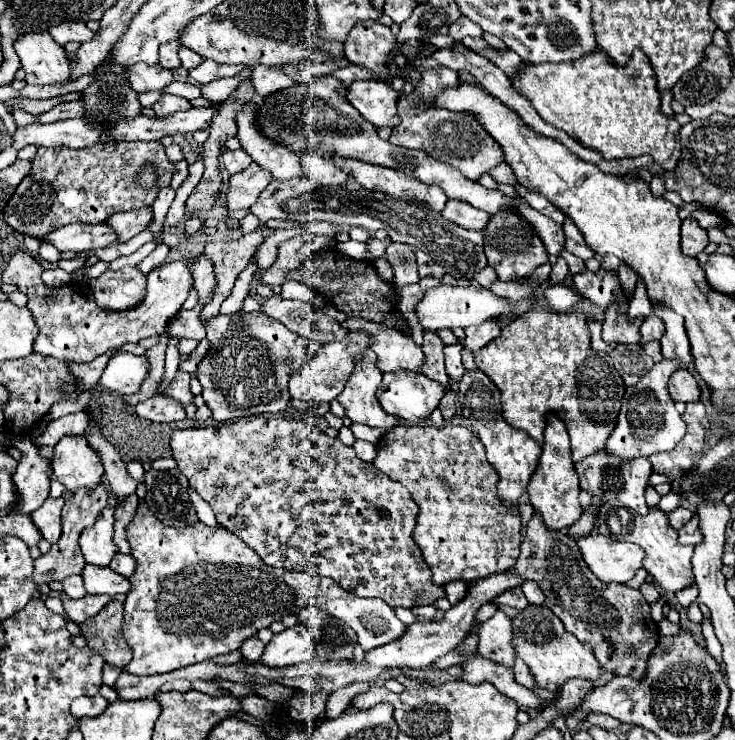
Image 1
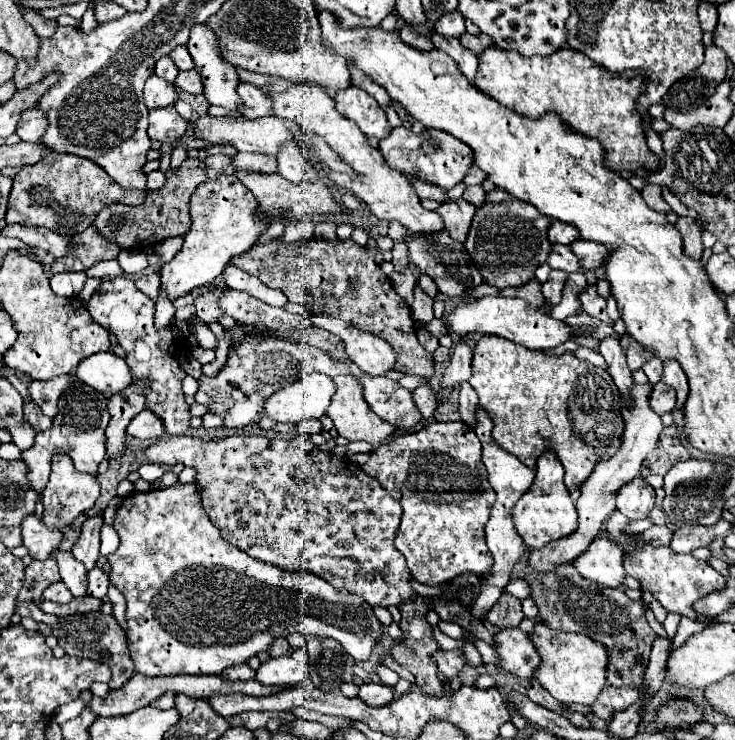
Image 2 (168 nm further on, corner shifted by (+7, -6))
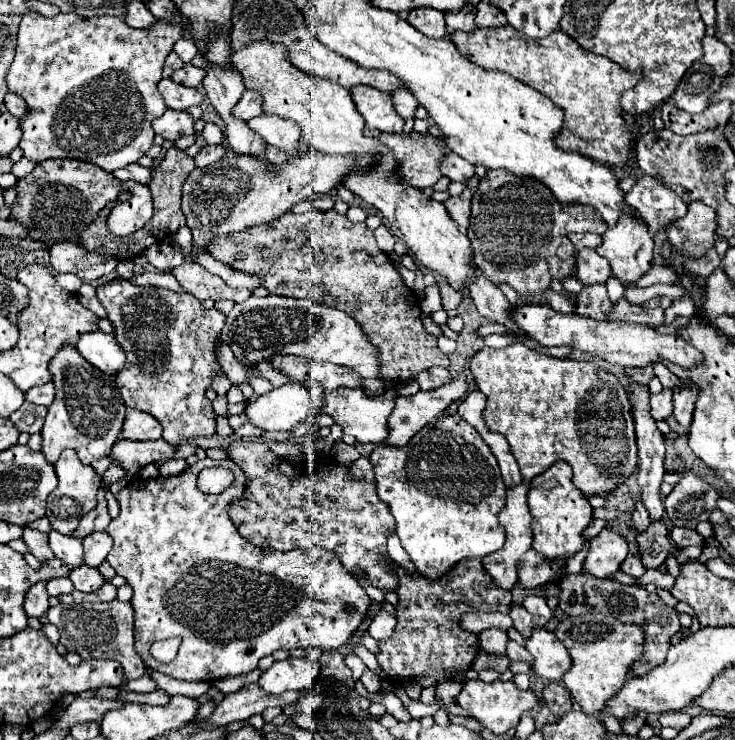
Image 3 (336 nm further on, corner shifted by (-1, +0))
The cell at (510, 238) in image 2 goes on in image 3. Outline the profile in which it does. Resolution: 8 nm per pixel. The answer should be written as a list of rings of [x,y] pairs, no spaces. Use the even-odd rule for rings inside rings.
[[[488,170],[472,196],[472,214],[468,240],[474,248],[474,262],[492,284],[512,286],[524,300],[534,300],[550,288],[552,280],[564,280],[576,274],[576,254],[568,240],[572,232],[604,234],[608,224],[588,204],[562,204],[542,182],[528,176],[514,176],[506,170]]]

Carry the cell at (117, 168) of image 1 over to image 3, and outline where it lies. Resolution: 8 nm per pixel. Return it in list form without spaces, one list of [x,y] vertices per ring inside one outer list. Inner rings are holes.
[[[44,160],[34,170],[16,182],[16,200],[10,208],[10,220],[20,222],[28,232],[28,240],[56,244],[72,242],[94,216],[124,190],[132,192],[134,182],[120,182],[96,164],[82,160]],[[62,212],[62,214],[60,214]]]

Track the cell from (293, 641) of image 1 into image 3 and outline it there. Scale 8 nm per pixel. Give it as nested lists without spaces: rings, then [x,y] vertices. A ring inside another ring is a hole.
[[[286,658],[274,662],[260,676],[260,686],[268,694],[282,694],[286,690],[310,689],[318,679],[320,666],[308,658]]]

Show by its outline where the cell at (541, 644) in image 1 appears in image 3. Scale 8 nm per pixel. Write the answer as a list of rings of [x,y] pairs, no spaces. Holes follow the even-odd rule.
[[[596,610],[582,616],[564,618],[556,626],[554,634],[572,656],[572,668],[566,674],[566,678],[562,678],[562,682],[566,684],[568,692],[586,714],[598,716],[606,700],[614,696],[614,692],[618,692],[618,688],[622,688],[622,684],[628,680],[630,666],[642,658],[644,652],[642,628],[638,624],[624,624]]]

